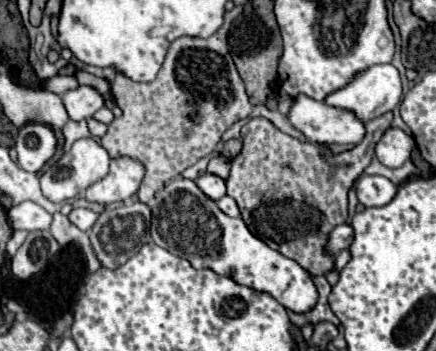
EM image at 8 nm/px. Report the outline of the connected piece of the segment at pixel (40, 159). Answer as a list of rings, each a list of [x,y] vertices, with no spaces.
[[[26,124],[18,130],[16,154],[18,164],[26,172],[38,172],[56,154],[56,134],[44,124]]]

